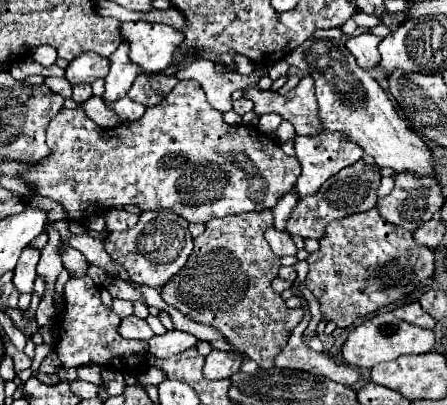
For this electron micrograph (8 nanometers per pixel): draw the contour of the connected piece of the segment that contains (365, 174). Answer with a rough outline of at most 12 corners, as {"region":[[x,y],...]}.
{"region":[[365,160],[297,202],[287,232],[319,240],[331,220],[375,208],[379,166]]}

